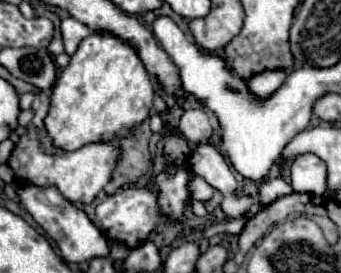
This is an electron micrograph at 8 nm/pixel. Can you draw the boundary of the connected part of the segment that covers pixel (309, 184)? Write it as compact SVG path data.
M303 153L291 163L291 185L297 193L323 195L325 191L325 163L313 155Z

